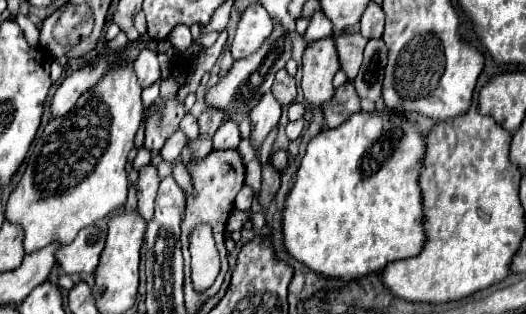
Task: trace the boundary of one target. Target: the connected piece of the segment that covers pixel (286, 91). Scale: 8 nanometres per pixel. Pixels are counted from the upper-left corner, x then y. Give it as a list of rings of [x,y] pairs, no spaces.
[[[285,69],[277,71],[275,81],[273,81],[273,87],[271,87],[271,93],[275,95],[275,99],[277,99],[281,105],[289,105],[289,103],[295,101],[295,97],[297,97],[295,77],[291,77]]]

